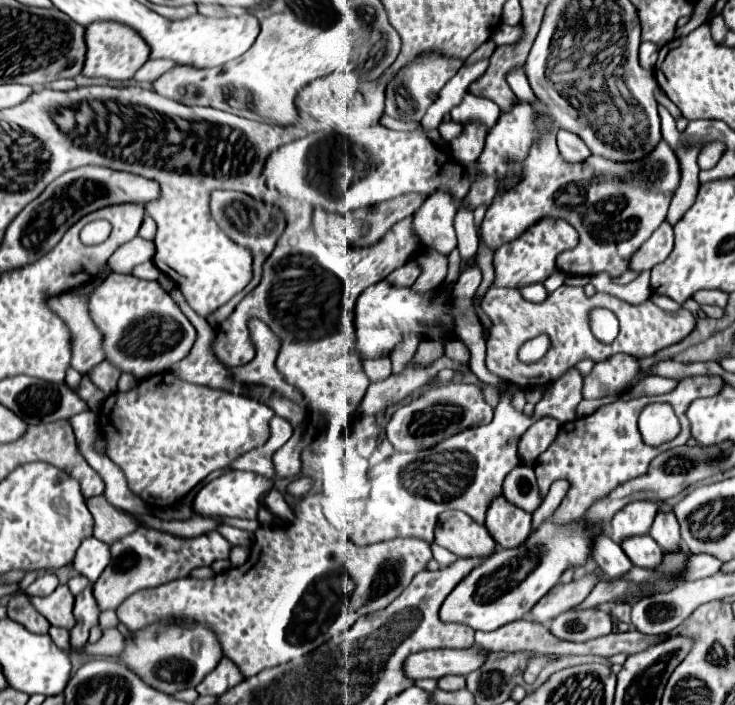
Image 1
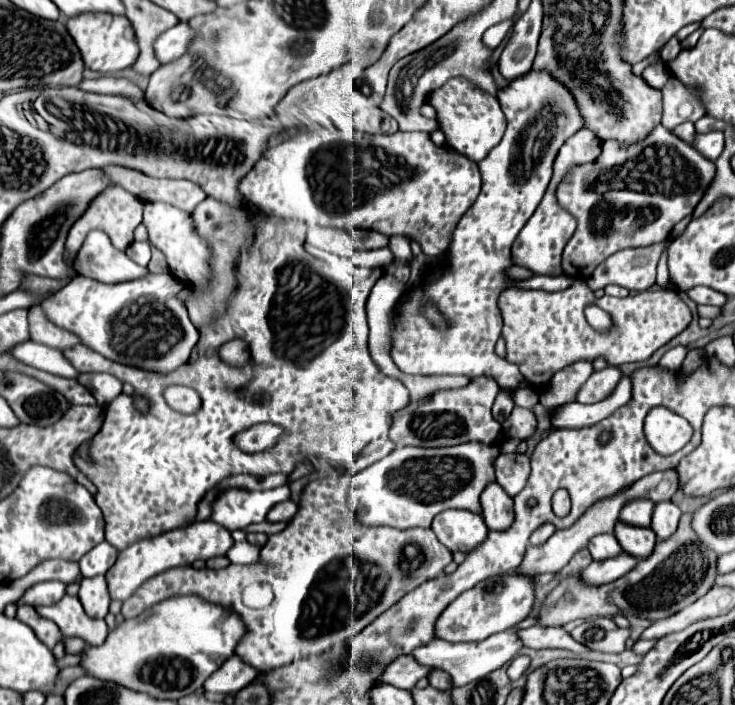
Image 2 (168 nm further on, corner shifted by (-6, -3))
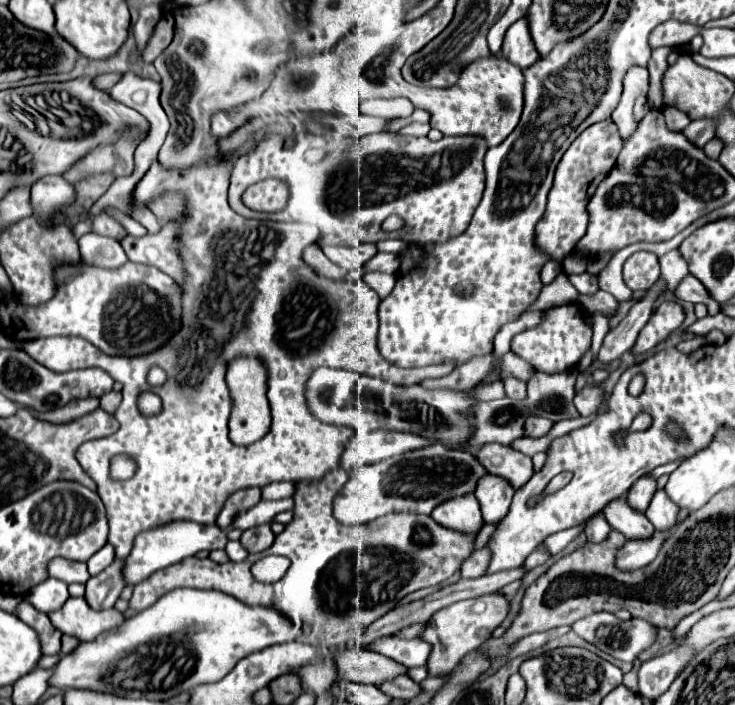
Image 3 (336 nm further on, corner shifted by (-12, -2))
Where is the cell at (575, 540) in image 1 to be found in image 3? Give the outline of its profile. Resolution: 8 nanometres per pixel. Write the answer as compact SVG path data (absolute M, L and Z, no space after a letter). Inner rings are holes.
M500 592L460 600L460 602L454 602L446 608L438 610L428 620L428 628L420 636L422 640L432 642L432 658L428 660L428 666L426 666L428 674L430 676L448 676L456 668L460 658L463 658L464 654L468 654L468 652L478 650L492 636L492 632L504 622L504 618L508 614L510 614L510 602Z

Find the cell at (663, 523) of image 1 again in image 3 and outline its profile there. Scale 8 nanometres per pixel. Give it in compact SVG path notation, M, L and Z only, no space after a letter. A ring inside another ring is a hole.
M658 490L646 510L646 516L658 532L668 532L678 524L678 512L680 508L668 498L668 494L664 490Z

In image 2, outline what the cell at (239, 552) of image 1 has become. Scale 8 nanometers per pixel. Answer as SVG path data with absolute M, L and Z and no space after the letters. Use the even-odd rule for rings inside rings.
M248 541L234 543L234 547L230 547L230 551L226 553L226 557L230 559L230 563L254 565L254 563L260 563L260 547L250 545Z

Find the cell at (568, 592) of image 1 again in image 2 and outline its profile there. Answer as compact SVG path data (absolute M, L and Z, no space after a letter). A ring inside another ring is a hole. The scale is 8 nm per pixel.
M622 551L622 555L616 555L614 559L604 559L604 561L592 561L586 571L582 573L584 583L588 585L604 585L604 583L612 583L614 579L626 575L630 569L636 567L640 559L632 557L628 553Z

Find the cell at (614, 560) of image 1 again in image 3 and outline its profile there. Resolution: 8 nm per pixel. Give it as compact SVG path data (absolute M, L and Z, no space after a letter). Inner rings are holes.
M602 516L590 518L586 524L586 530L584 530L584 534L588 536L588 542L596 542L596 544L604 542L604 538L608 538L610 532L612 532L612 528L608 526L606 518L602 518Z

